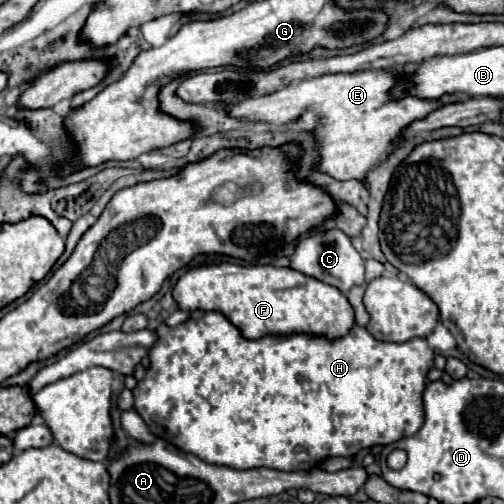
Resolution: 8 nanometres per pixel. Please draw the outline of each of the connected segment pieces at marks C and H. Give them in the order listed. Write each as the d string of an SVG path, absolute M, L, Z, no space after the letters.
M317 227L307 233L307 237L301 237L295 245L295 251L291 255L291 269L301 271L309 277L315 277L319 281L325 281L339 291L347 293L353 285L363 285L363 273L365 273L365 261L359 255L359 251L351 245L349 237L339 229L323 229Z
M211 311L205 313L201 319L187 319L185 323L177 327L169 327L161 323L157 329L157 341L149 349L149 367L145 369L145 377L137 381L133 389L135 405L133 409L143 417L149 431L155 437L161 437L175 447L197 455L199 459L213 463L213 465L225 465L231 469L253 469L253 467L269 467L279 471L309 471L323 463L329 457L353 457L359 453L359 449L373 447L373 445L389 445L399 441L401 437L411 437L419 431L423 425L423 405L421 395L425 389L425 377L427 371L433 367L433 349L427 345L423 337L409 339L405 343L385 343L377 341L365 327L353 325L353 329L339 337L339 339L327 339L321 335L307 335L307 333L291 333L291 335L265 335L259 339L245 339L231 321L223 313Z

